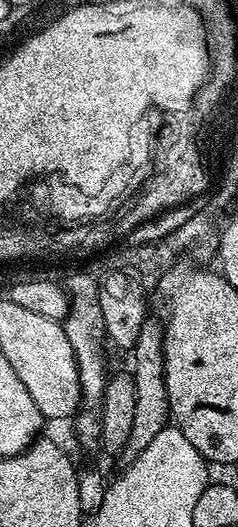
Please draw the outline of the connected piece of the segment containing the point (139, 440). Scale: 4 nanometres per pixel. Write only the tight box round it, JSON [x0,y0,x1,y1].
[122,319,170,462]

